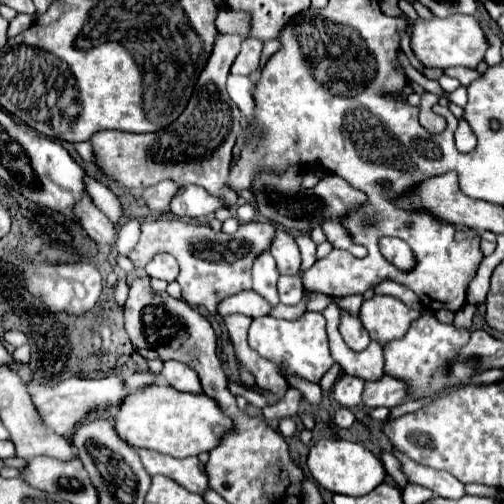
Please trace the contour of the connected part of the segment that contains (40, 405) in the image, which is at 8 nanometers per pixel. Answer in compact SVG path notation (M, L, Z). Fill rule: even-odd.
M73 376L73 378L61 380L61 382L27 380L25 386L27 386L27 392L29 392L31 400L33 400L33 406L35 406L37 414L39 414L41 422L47 428L51 428L51 430L55 430L57 434L63 434L63 436L71 434L87 412L117 406L125 398L125 394L129 394L129 390L123 388L119 376L109 376L109 378L101 378L101 380L87 380L87 378Z

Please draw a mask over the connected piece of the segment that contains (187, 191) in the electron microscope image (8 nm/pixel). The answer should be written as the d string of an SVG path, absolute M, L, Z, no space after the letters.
M183 186L173 196L169 212L177 218L199 218L199 216L213 214L221 206L223 206L223 202L217 196L205 192L205 188Z

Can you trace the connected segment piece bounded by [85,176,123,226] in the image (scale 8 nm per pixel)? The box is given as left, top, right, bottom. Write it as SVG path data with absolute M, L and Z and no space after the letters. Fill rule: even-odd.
M85 176L85 184L87 184L87 192L91 194L95 206L109 218L111 224L119 226L123 222L123 208L121 208L119 198L107 186L103 186L101 182L89 176Z

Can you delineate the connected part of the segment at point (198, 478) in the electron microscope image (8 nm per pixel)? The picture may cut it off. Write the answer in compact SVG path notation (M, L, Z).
M137 450L137 454L141 456L141 462L149 472L149 476L163 474L181 484L185 490L199 496L205 496L205 492L209 490L205 466L199 462L197 456L177 460L173 456L161 456L159 452L149 452L149 450Z

